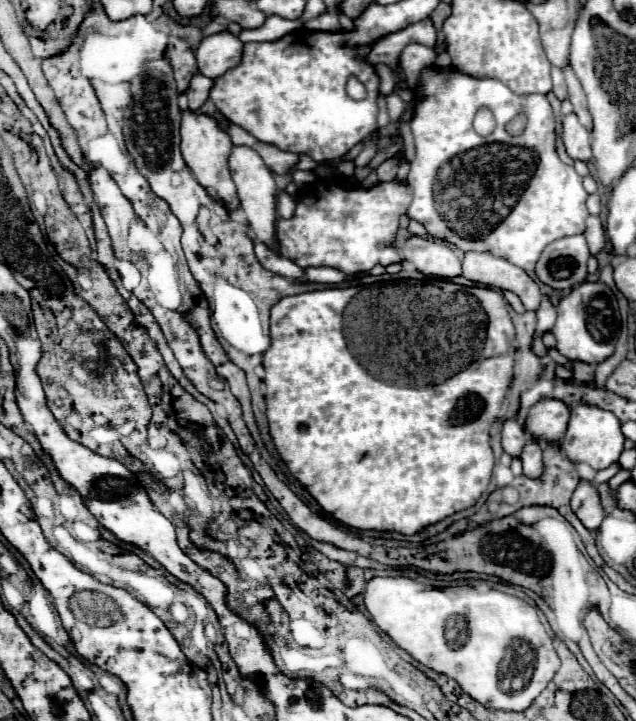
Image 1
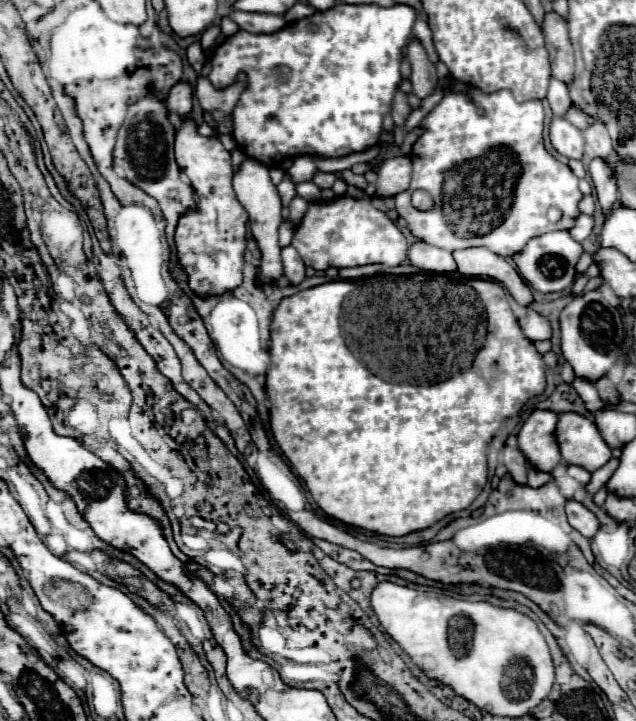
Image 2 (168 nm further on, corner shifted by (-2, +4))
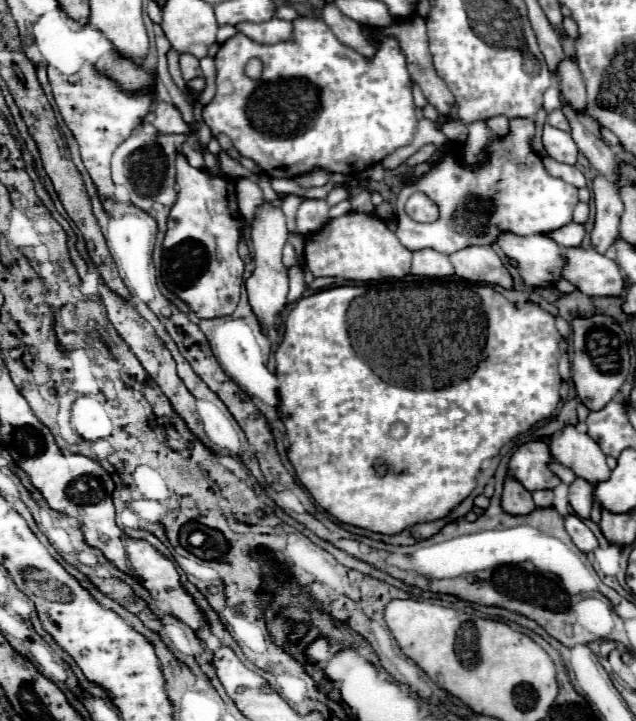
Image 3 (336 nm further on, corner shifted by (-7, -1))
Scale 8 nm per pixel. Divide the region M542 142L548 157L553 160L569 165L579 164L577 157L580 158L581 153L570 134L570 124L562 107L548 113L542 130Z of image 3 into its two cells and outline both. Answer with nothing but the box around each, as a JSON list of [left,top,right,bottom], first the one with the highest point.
[[546,107,570,132],[542,123,581,165]]

